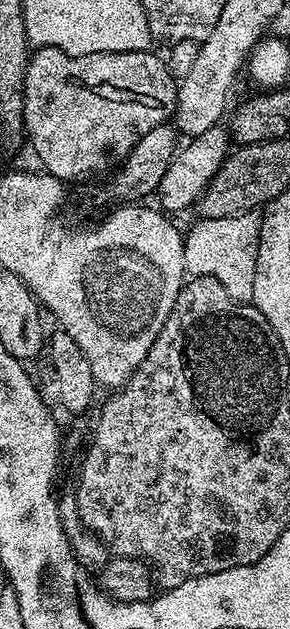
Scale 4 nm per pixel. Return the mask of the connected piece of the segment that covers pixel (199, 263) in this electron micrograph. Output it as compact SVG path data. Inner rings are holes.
M257 209L234 214L233 217L196 220L196 224L184 234L184 270L196 278L211 276L221 282L227 295L234 300L239 303L251 302L262 220L262 212Z

